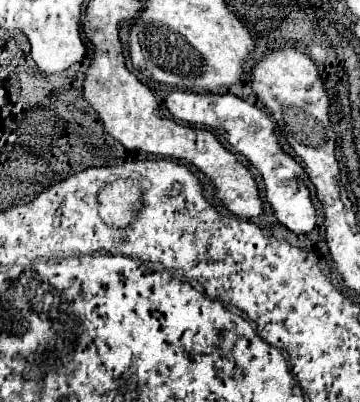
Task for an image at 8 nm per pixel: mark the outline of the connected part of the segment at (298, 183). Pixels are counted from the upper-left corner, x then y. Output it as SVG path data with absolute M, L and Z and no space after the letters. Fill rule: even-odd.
M173 90L165 98L165 106L177 120L193 126L209 128L209 124L221 124L233 152L245 156L247 162L261 174L265 200L271 204L277 222L295 234L307 234L315 228L315 206L305 186L305 168L283 152L273 132L275 124L265 110L259 110L233 94L199 94L189 90Z

